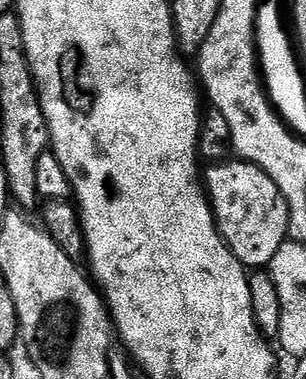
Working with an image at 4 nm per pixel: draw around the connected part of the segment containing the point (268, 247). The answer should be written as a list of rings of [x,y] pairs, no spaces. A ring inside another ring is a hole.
[[[243,159],[232,160],[209,164],[202,184],[224,242],[249,270],[260,271],[271,266],[274,255],[278,255],[284,242],[289,240],[288,204],[266,171]]]

